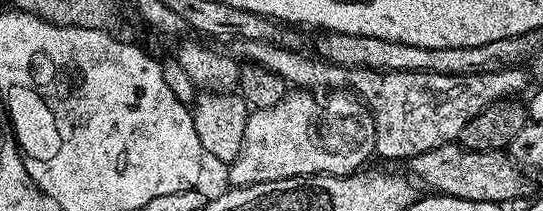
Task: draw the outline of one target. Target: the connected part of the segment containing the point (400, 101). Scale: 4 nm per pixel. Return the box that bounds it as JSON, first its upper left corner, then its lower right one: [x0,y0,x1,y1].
[352,70,514,162]

